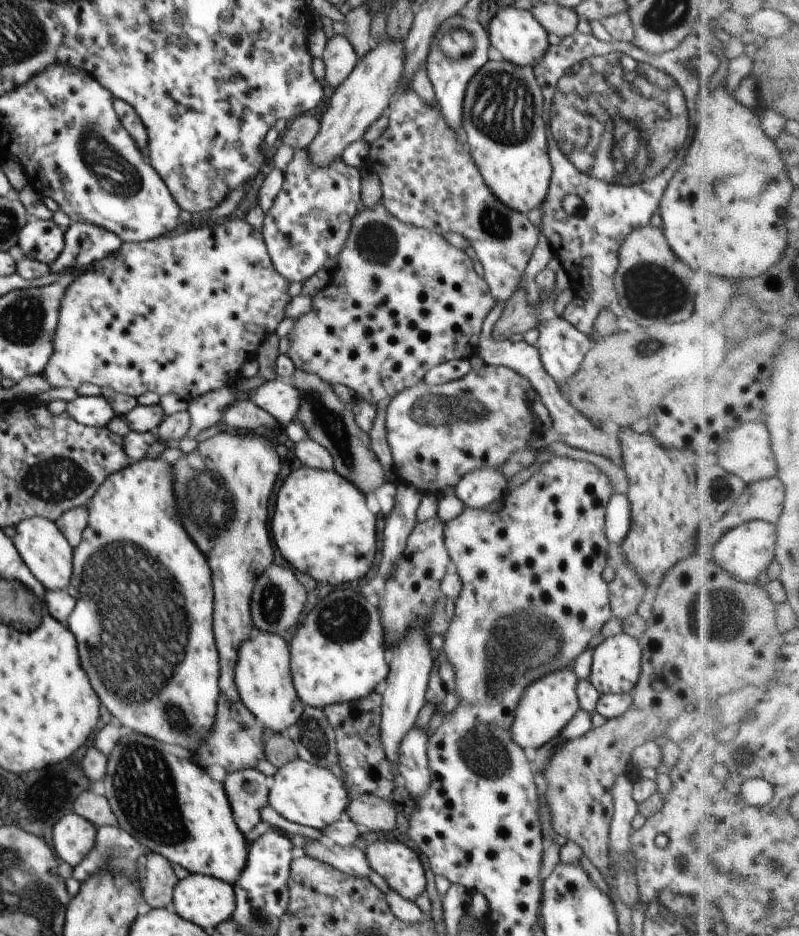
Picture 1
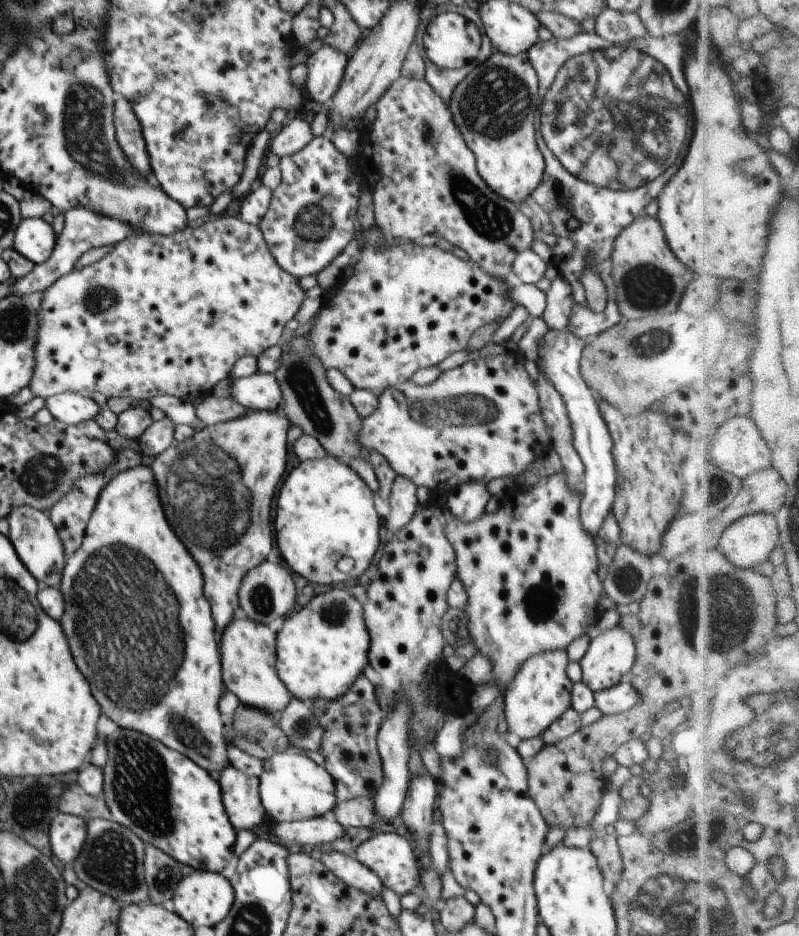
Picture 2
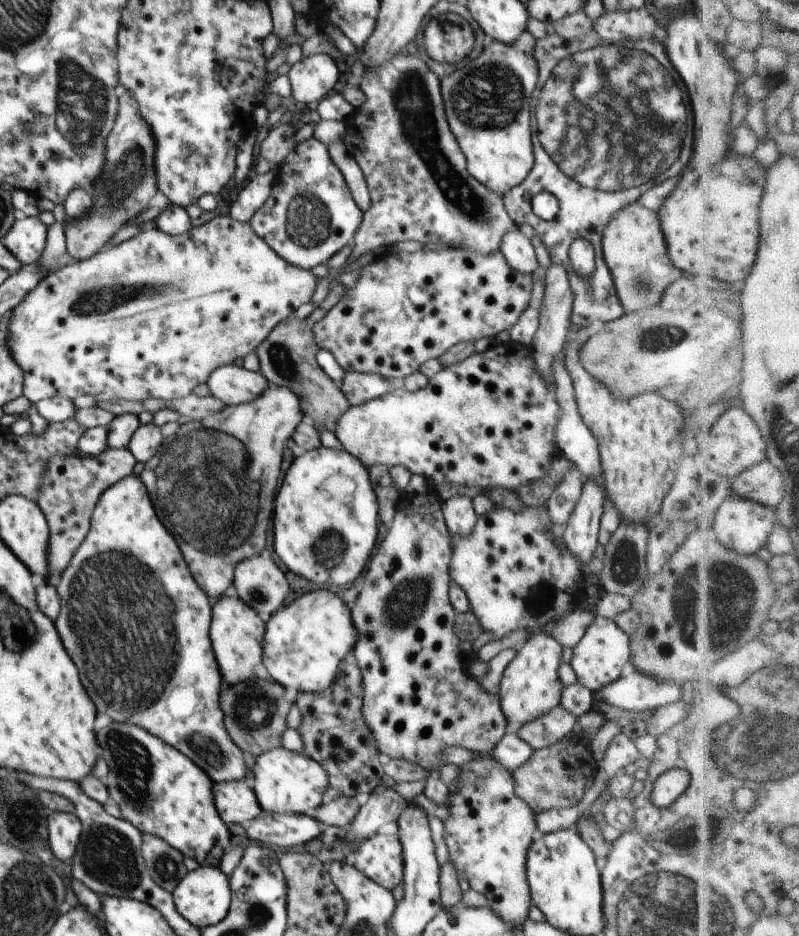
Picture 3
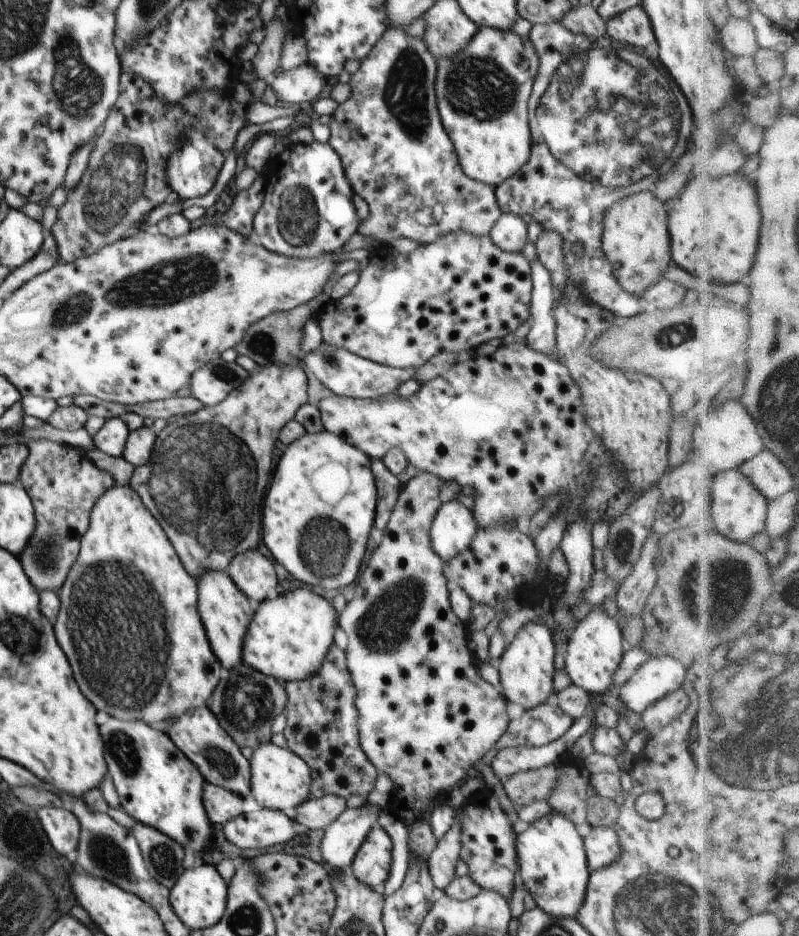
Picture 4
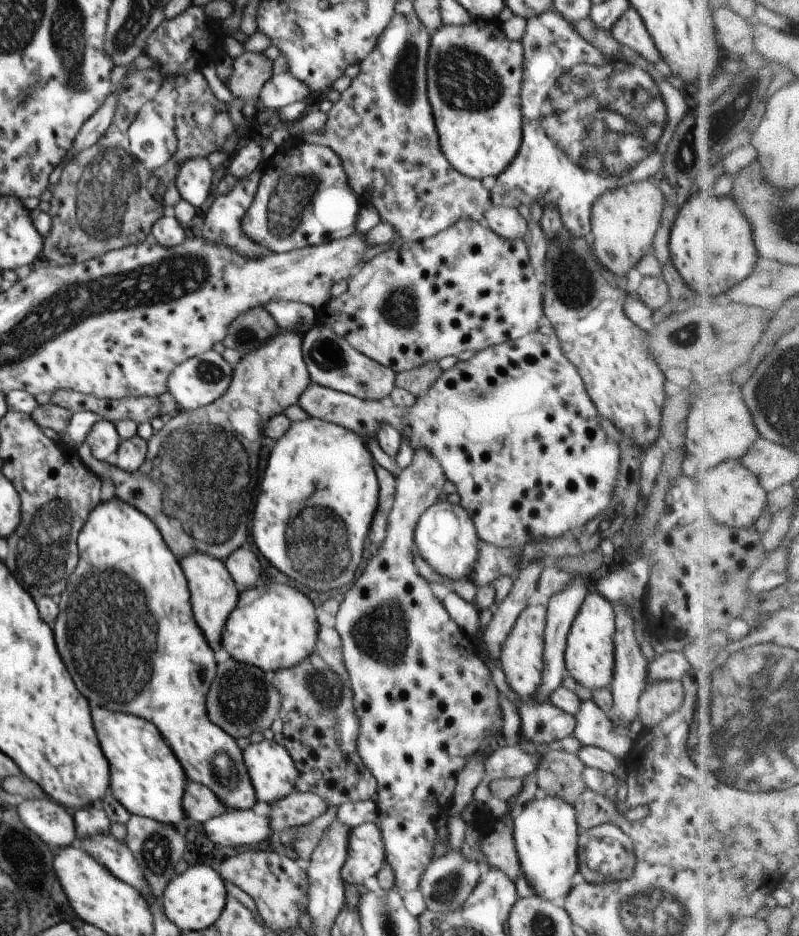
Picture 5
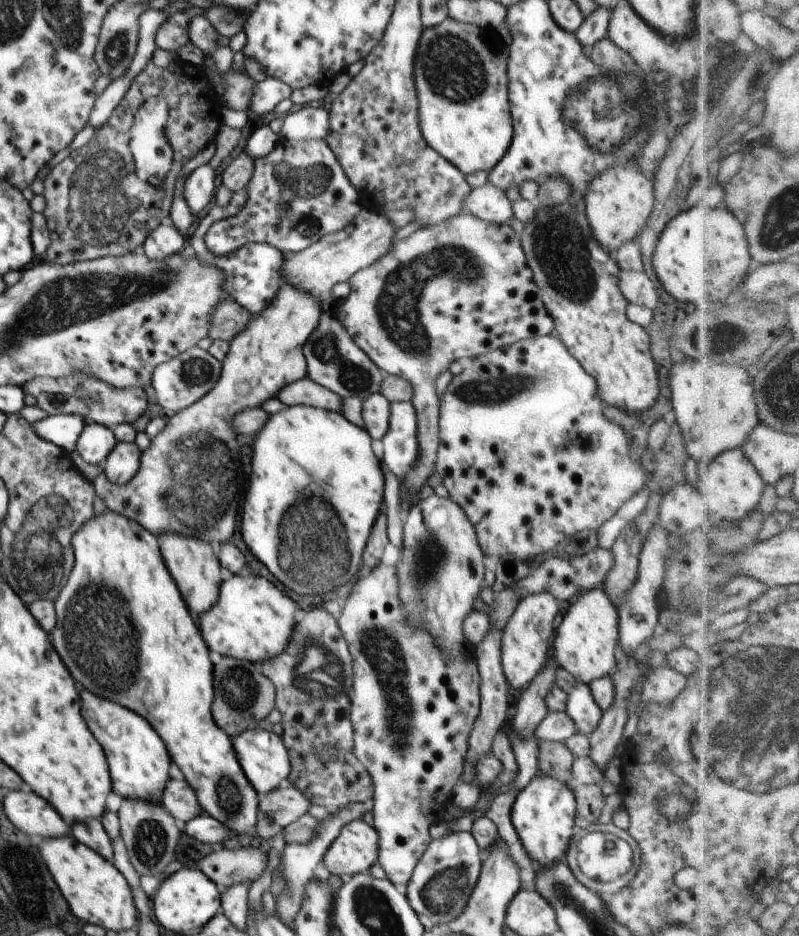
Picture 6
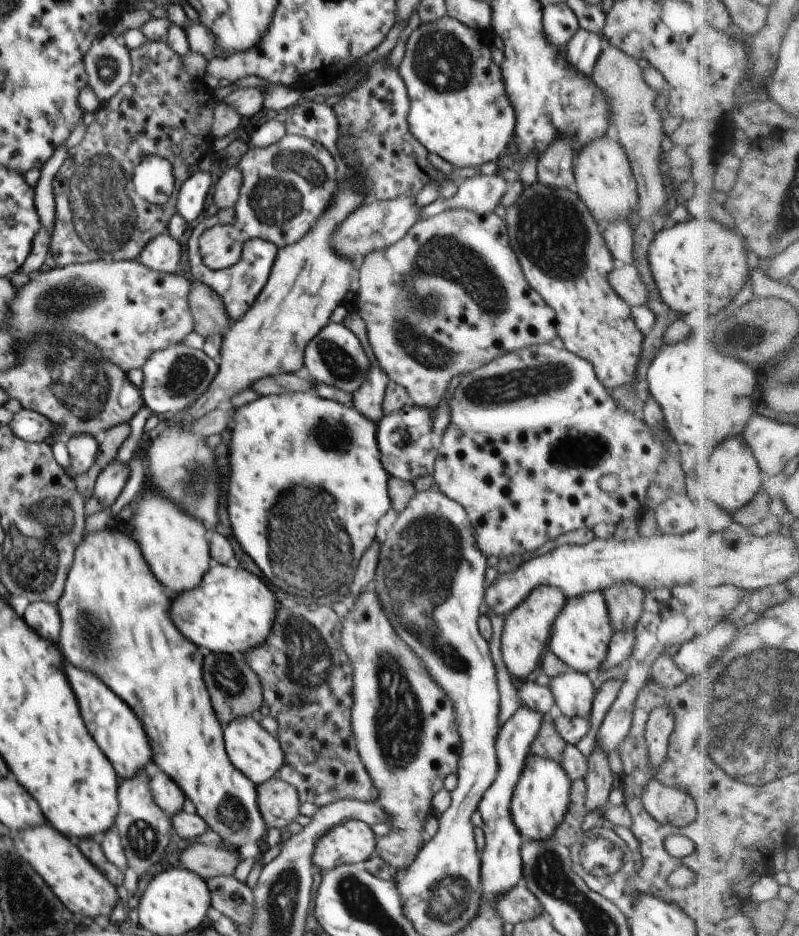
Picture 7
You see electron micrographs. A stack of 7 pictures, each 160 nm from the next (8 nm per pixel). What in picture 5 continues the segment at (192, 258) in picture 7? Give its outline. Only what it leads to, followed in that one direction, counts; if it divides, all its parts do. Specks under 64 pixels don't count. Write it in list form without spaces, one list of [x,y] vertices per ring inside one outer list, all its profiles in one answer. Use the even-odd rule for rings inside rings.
[[[256,169],[244,178],[238,179],[234,189],[228,194],[218,194],[216,198],[210,200],[210,209],[208,209],[207,214],[204,216],[205,221],[201,231],[202,237],[208,242],[222,243],[223,245],[229,246],[244,256],[248,255],[252,258],[258,258],[266,254],[267,251],[262,246],[246,236],[241,225],[242,216],[246,214],[254,200],[261,176],[262,169]],[[270,301],[264,308],[274,317],[280,329],[302,335],[316,325],[313,306],[290,301]]]

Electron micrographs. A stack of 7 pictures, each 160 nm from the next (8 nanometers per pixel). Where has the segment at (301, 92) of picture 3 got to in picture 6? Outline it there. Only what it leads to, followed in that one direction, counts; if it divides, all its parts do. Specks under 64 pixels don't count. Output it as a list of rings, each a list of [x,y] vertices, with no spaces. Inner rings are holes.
[[[274,77],[258,81],[253,88],[250,110],[256,112],[256,114],[274,111],[279,102],[290,98],[292,91],[285,82]]]

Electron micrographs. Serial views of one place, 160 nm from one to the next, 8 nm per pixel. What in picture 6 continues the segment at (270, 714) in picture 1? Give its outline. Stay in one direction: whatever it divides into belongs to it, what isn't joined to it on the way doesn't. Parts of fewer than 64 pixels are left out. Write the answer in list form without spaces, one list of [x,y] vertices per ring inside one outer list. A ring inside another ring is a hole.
[[[172,533],[159,535],[158,538],[163,561],[182,593],[190,616],[194,622],[198,623],[201,614],[209,611],[210,607],[213,607],[218,600],[220,585],[225,576],[216,552],[216,546],[200,539]]]

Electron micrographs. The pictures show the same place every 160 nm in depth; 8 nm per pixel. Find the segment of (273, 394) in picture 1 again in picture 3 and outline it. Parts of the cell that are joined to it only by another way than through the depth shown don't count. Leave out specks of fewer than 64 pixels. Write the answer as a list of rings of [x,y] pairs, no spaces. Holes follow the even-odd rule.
[[[226,364],[216,368],[208,376],[206,384],[214,398],[224,405],[235,406],[258,398],[269,383],[261,373]]]

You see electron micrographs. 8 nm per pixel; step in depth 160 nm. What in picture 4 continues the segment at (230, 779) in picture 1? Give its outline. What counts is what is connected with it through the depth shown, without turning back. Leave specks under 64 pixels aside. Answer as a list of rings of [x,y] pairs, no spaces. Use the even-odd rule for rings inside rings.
[[[207,782],[203,787],[203,806],[212,824],[224,824],[244,814],[240,794]]]

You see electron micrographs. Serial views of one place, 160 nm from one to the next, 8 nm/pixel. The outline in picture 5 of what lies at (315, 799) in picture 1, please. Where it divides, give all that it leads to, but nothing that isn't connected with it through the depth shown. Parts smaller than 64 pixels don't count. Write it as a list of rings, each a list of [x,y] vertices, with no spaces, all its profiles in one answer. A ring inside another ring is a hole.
[[[269,735],[255,738],[244,750],[243,761],[258,801],[267,802],[270,805],[296,791],[295,782],[299,772],[294,759],[286,747],[276,743]]]

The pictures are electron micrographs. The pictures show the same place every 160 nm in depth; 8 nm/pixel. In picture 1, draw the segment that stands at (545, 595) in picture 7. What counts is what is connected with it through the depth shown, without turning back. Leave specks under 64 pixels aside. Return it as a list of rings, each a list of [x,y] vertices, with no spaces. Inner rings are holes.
[[[570,668],[550,672],[530,686],[526,686],[516,710],[514,710],[514,723],[510,730],[510,738],[518,747],[524,750],[537,750],[545,746],[549,741],[558,738],[564,726],[574,718],[574,714],[580,709],[576,695],[579,680]]]

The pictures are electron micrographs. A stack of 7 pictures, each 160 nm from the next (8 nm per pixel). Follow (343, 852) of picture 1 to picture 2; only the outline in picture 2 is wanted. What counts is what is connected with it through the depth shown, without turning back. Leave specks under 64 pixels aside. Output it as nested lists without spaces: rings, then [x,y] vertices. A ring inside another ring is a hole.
[[[326,852],[320,856],[320,861],[327,870],[330,870],[339,881],[346,886],[366,892],[370,896],[382,896],[381,879],[366,866],[360,864],[356,858],[346,856],[342,852]]]

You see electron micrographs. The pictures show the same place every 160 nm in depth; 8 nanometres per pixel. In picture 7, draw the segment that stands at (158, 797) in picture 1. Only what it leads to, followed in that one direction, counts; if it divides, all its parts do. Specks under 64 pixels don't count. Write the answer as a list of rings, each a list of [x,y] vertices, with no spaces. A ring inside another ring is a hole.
[[[66,661],[65,668],[68,680],[72,682],[72,690],[78,700],[78,706],[80,706],[82,720],[90,736],[100,746],[100,750],[106,754],[106,758],[110,759],[120,782],[134,778],[139,771],[145,772],[146,764],[153,762],[153,750],[134,712],[108,686],[100,684],[98,677],[92,676],[90,671],[73,667]]]

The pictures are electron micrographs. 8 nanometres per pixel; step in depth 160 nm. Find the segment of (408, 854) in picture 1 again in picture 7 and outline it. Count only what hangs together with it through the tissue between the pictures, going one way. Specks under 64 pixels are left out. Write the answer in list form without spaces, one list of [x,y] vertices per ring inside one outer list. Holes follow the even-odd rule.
[[[343,822],[319,837],[312,862],[321,872],[345,864],[364,863],[375,852],[376,838],[365,822]]]

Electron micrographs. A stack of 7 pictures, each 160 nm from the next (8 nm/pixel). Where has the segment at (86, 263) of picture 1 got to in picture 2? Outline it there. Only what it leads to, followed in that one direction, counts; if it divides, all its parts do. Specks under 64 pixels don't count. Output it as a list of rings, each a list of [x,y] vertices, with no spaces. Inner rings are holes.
[[[76,206],[70,208],[64,214],[64,226],[62,232],[57,235],[57,241],[50,254],[50,258],[46,262],[36,264],[26,276],[22,278],[12,279],[10,282],[10,294],[12,296],[26,296],[34,294],[34,292],[43,292],[49,286],[52,286],[60,276],[72,272],[76,267],[75,262],[88,250],[92,248],[100,248],[102,246],[113,246],[130,238],[130,236],[138,235],[136,226],[122,222],[118,218],[110,218],[104,214],[98,214],[86,206]]]

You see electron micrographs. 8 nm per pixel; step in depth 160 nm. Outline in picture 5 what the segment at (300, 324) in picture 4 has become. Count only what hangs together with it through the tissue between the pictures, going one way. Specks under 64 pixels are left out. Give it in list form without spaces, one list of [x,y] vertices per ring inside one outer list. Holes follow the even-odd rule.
[[[258,306],[242,313],[230,323],[223,345],[244,356],[278,333],[279,326],[274,317],[264,307]]]

